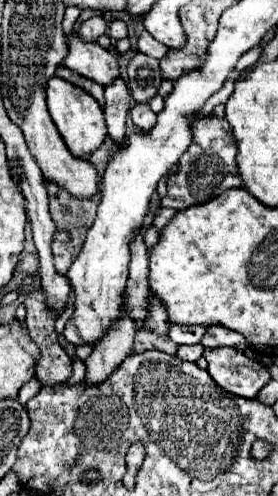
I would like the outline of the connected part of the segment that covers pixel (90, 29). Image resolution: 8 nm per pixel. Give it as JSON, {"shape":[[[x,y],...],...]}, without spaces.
{"shape":[[[92,17],[82,23],[78,35],[82,41],[96,41],[100,35],[106,33],[106,27],[108,27],[108,23],[104,17]]]}

